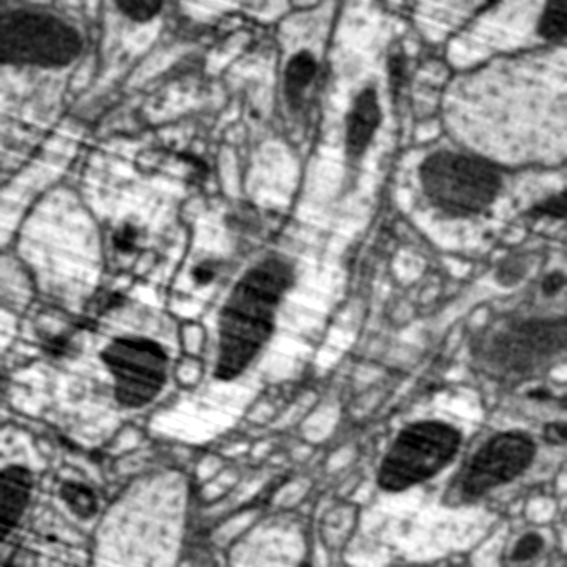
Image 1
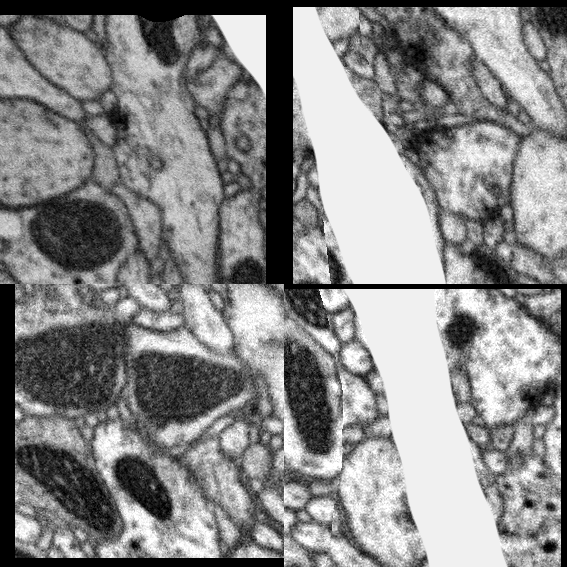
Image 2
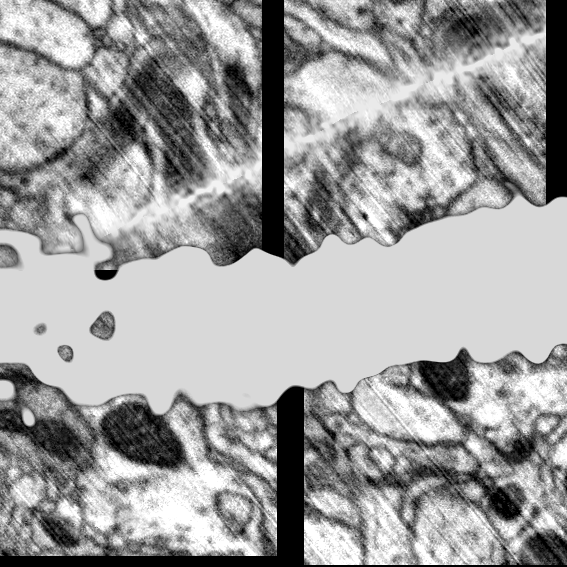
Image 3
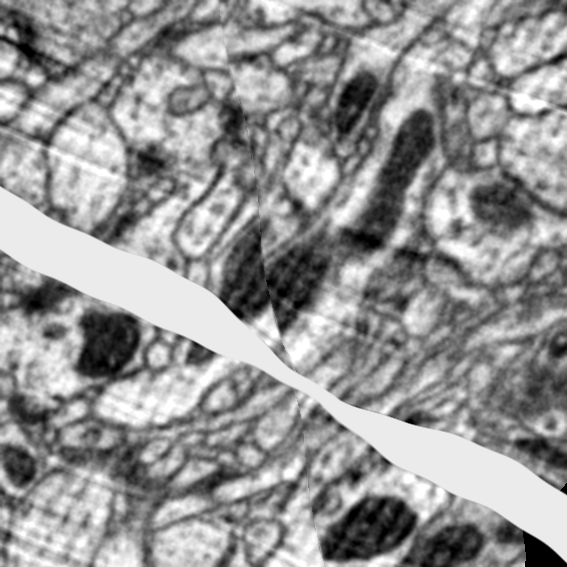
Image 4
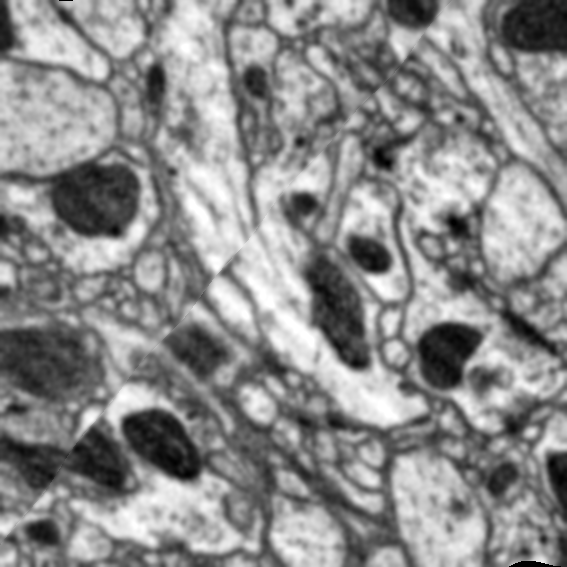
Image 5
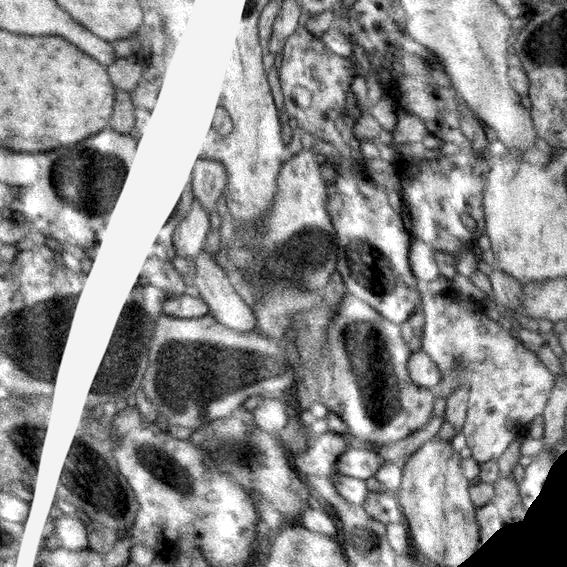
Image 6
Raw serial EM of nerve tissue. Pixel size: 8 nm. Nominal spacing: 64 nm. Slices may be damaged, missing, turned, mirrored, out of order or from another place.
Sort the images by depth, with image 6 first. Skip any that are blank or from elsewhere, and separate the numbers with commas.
6, 2, 5, 1, 4, 3

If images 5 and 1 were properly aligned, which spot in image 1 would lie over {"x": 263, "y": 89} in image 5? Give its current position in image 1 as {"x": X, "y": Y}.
{"x": 291, "y": 74}

